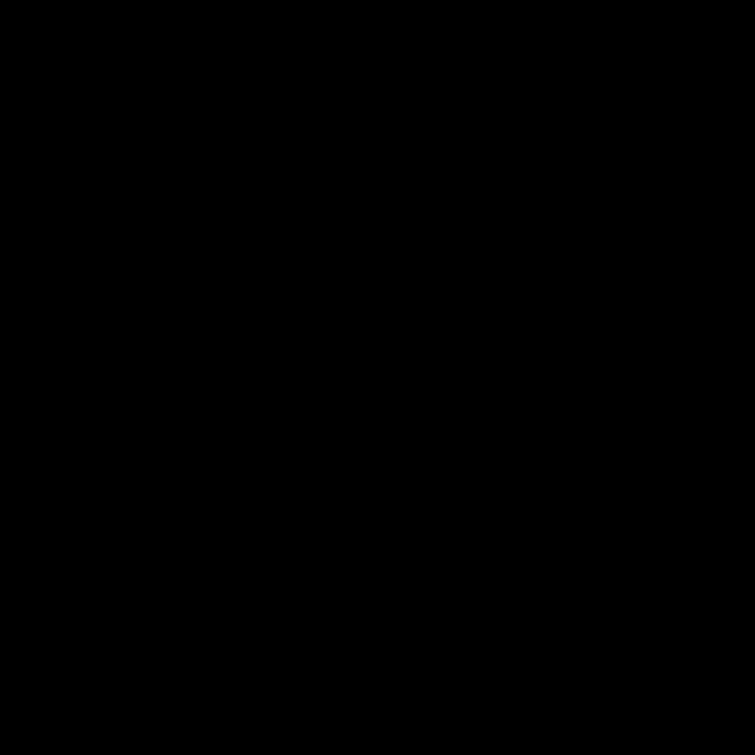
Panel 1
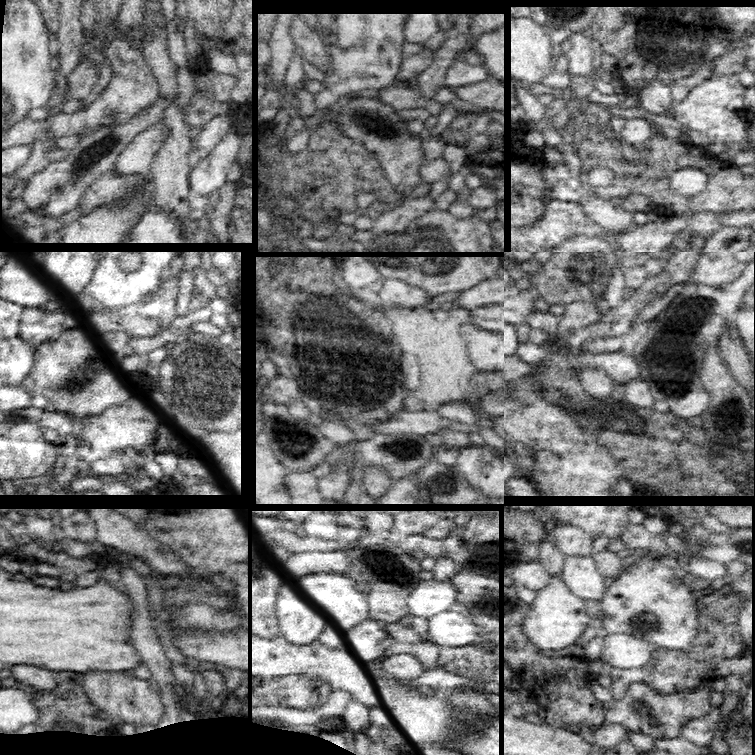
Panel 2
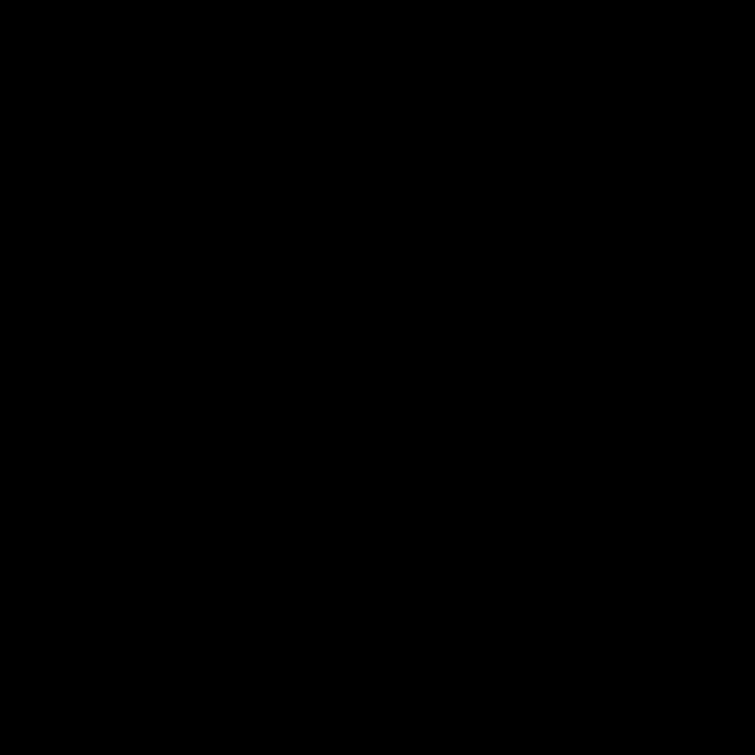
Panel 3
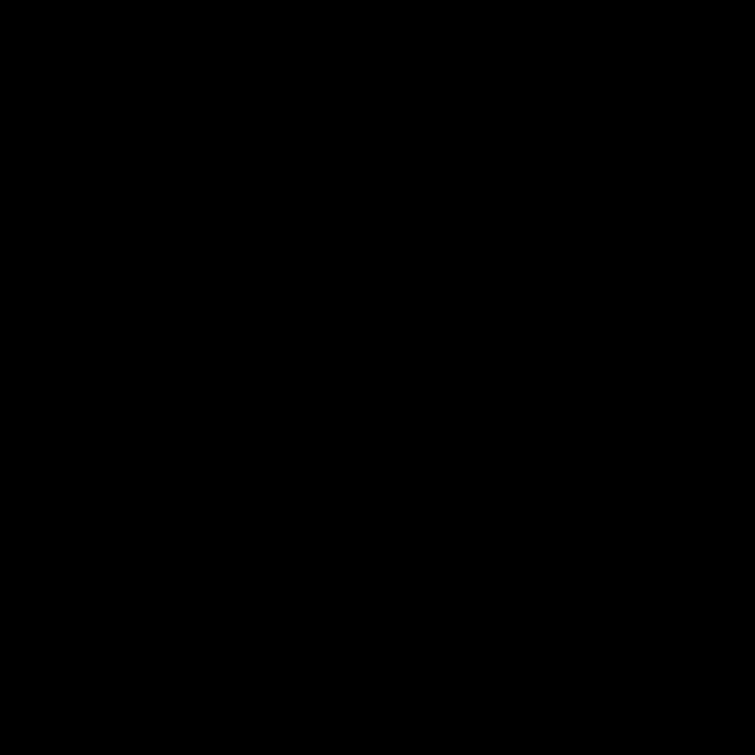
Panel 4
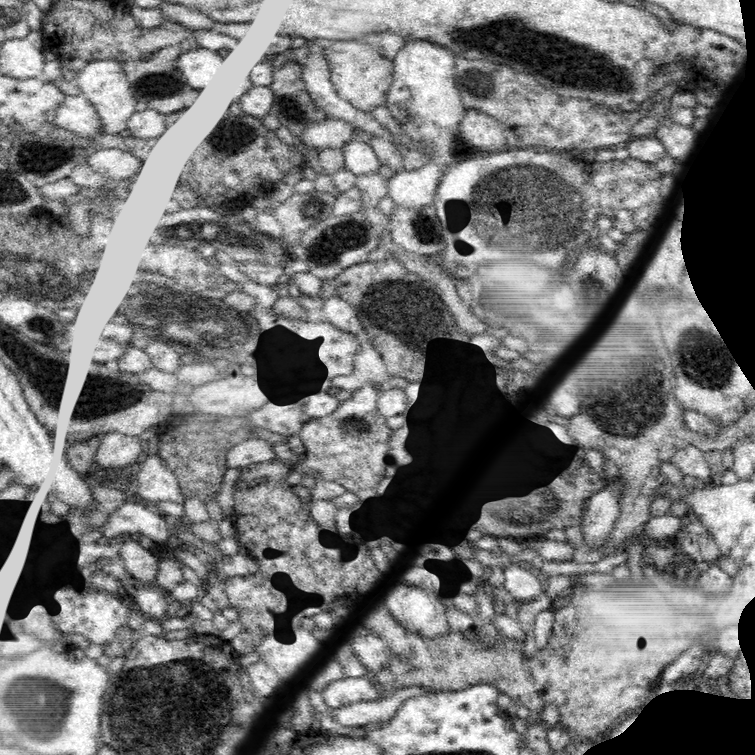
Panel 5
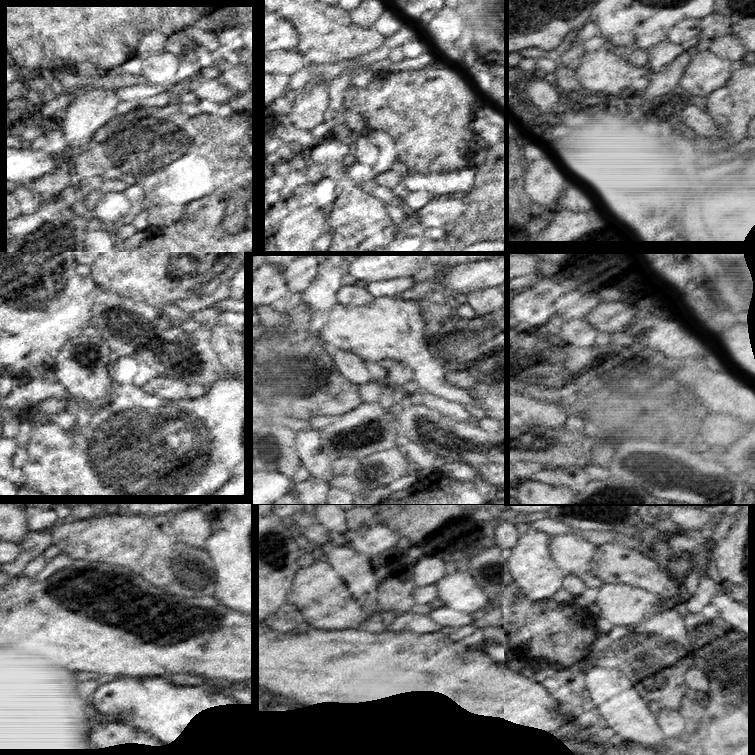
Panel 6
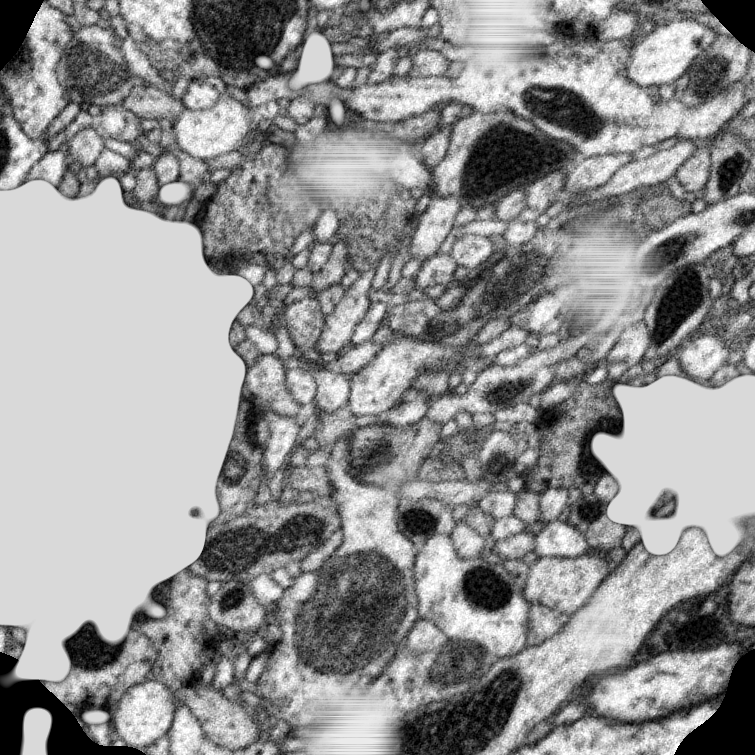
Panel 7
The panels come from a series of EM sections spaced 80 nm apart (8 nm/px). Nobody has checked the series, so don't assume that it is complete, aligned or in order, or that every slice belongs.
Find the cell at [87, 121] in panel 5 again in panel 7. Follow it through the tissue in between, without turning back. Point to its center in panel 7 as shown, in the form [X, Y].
[702, 356]

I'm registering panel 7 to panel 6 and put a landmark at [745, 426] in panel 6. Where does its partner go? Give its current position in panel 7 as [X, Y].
[706, 161]

